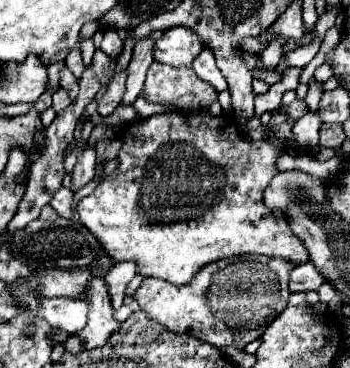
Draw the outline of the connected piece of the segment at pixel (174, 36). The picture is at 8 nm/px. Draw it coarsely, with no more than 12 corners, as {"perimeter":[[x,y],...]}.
{"perimeter":[[173,27],[155,43],[155,61],[191,67],[203,51],[193,29]]}

